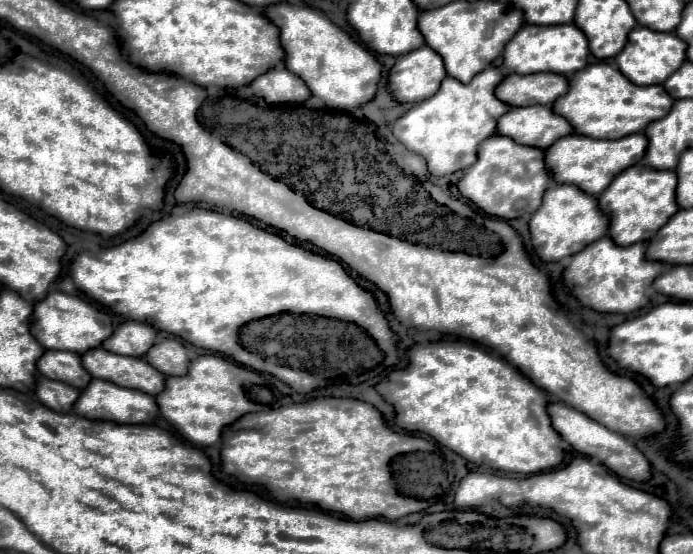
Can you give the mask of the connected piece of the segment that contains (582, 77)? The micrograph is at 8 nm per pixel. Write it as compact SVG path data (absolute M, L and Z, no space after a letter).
M597 62L571 78L571 88L565 96L553 102L553 112L567 118L575 132L589 138L623 138L645 130L645 124L661 120L669 108L673 108L673 98L661 88L661 84L637 86L621 70L607 62Z

